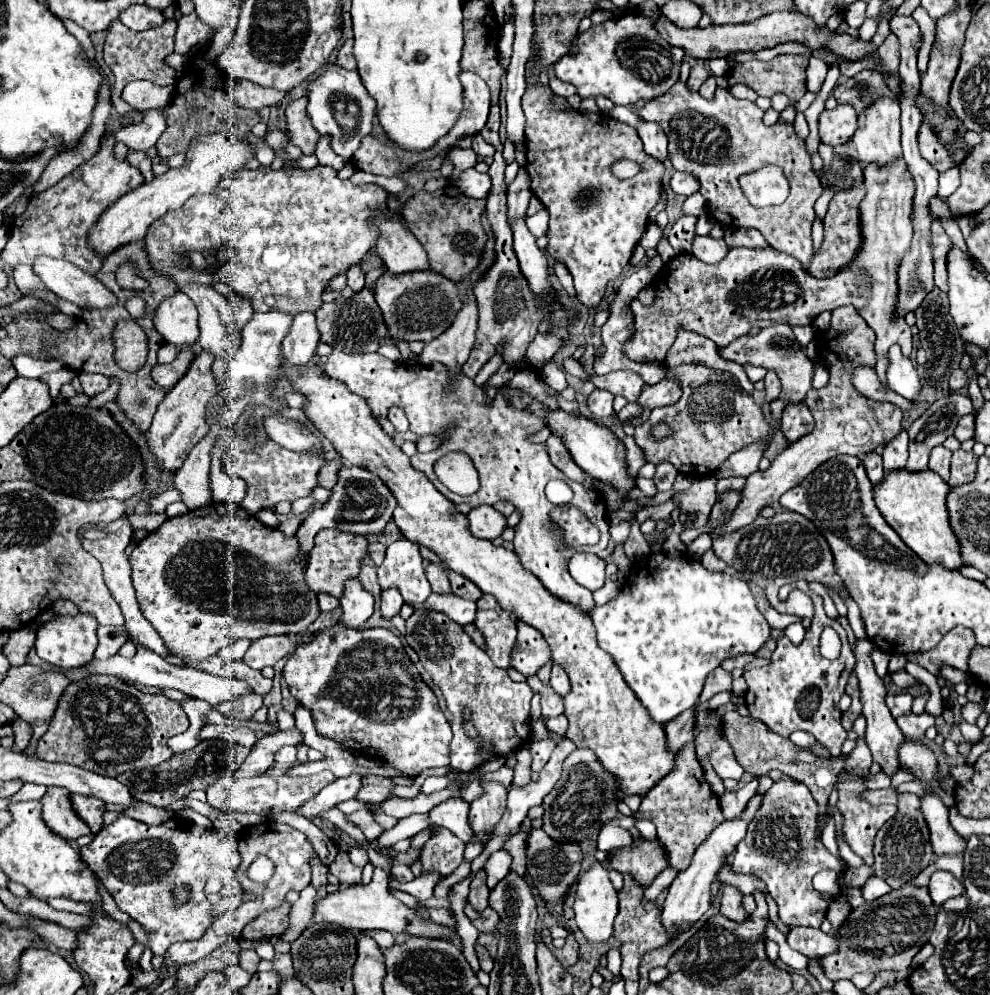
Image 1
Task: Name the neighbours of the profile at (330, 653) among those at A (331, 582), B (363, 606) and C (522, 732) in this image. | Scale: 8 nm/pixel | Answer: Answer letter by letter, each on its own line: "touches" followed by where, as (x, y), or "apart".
A: apart
B: touches (348, 627)
C: touches (449, 743)

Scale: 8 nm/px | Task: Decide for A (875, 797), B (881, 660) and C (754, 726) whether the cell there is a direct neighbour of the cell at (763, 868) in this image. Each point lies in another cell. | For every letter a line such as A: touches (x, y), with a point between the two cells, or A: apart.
A: apart
B: apart
C: touches (808, 789)

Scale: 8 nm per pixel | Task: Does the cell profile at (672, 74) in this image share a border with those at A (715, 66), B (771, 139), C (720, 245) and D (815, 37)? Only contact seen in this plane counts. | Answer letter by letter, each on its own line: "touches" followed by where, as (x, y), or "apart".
A: apart
B: touches (663, 93)
C: apart
D: touches (665, 39)

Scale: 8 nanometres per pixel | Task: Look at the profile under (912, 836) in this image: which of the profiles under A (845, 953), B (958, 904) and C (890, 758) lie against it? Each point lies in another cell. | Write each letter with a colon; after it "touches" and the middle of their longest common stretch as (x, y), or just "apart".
A: touches (902, 886)
B: apart
C: apart

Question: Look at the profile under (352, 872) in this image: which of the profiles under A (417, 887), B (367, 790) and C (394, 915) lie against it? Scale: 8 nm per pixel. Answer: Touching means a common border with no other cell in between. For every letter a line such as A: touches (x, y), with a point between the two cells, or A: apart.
A: apart
B: apart
C: touches (351, 885)

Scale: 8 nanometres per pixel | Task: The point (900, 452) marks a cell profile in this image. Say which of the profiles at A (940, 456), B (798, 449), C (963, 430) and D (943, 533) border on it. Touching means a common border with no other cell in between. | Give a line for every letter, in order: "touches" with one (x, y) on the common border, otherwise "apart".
A: apart
B: touches (893, 437)
C: apart
D: touches (894, 470)

